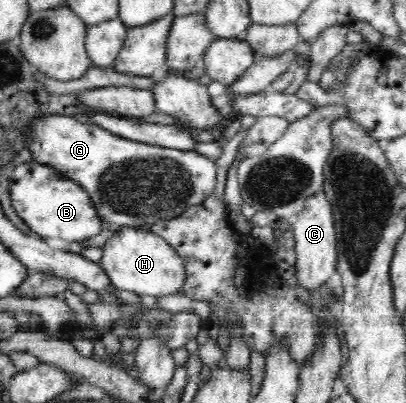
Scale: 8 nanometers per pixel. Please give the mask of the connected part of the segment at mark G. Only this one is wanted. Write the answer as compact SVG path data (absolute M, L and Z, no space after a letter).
M44 116L36 119L33 126L26 128L26 149L30 151L32 160L42 163L43 165L51 166L53 169L58 169L66 177L78 182L80 186L89 194L92 203L97 209L97 214L104 223L111 224L113 228L119 226L144 226L151 225L156 222L165 219L174 219L181 214L182 211L187 210L191 206L197 206L204 202L204 198L208 198L214 192L214 186L216 186L216 163L214 159L210 159L202 154L198 154L196 151L182 151L172 148L155 146L151 143L137 142L131 139L120 137L108 133L108 130L101 128L98 124L88 124L85 120L80 120L75 116Z

